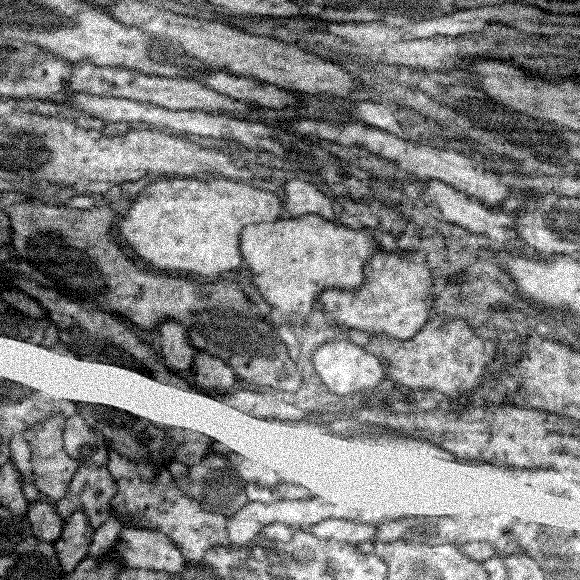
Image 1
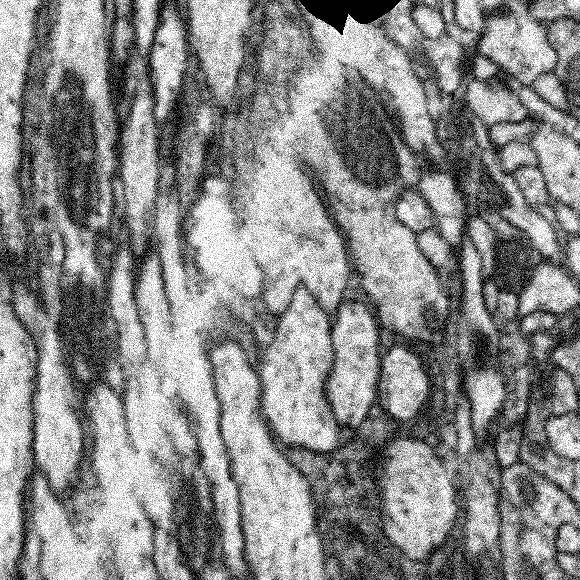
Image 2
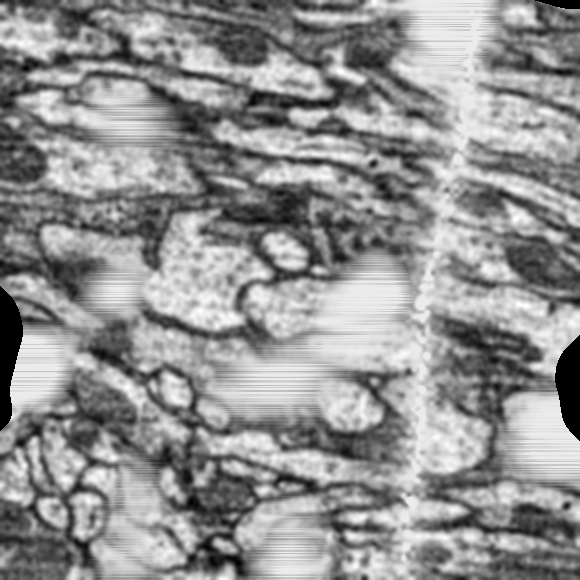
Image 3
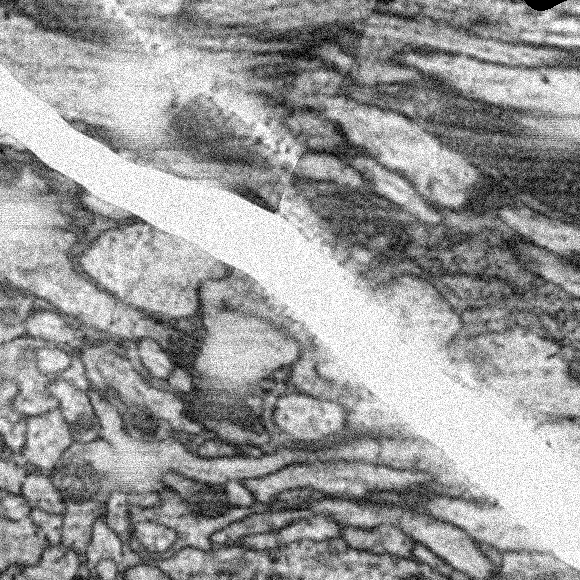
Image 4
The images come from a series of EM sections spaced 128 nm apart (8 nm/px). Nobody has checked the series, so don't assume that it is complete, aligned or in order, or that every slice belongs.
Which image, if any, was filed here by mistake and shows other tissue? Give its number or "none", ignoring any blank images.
none

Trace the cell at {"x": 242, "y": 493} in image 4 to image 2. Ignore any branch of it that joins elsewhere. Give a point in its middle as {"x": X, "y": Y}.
{"x": 508, "y": 304}

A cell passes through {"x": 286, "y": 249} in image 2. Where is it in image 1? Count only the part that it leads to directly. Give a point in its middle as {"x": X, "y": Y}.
{"x": 195, "y": 222}

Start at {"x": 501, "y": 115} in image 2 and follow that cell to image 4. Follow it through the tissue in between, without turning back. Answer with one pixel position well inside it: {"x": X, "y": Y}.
{"x": 46, "y": 436}

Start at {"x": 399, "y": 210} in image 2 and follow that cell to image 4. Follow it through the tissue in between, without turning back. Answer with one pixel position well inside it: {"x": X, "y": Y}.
{"x": 157, "y": 363}

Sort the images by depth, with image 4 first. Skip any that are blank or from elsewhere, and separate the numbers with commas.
4, 1, 3, 2

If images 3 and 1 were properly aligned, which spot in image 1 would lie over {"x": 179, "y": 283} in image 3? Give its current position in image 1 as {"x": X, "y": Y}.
{"x": 192, "y": 226}

